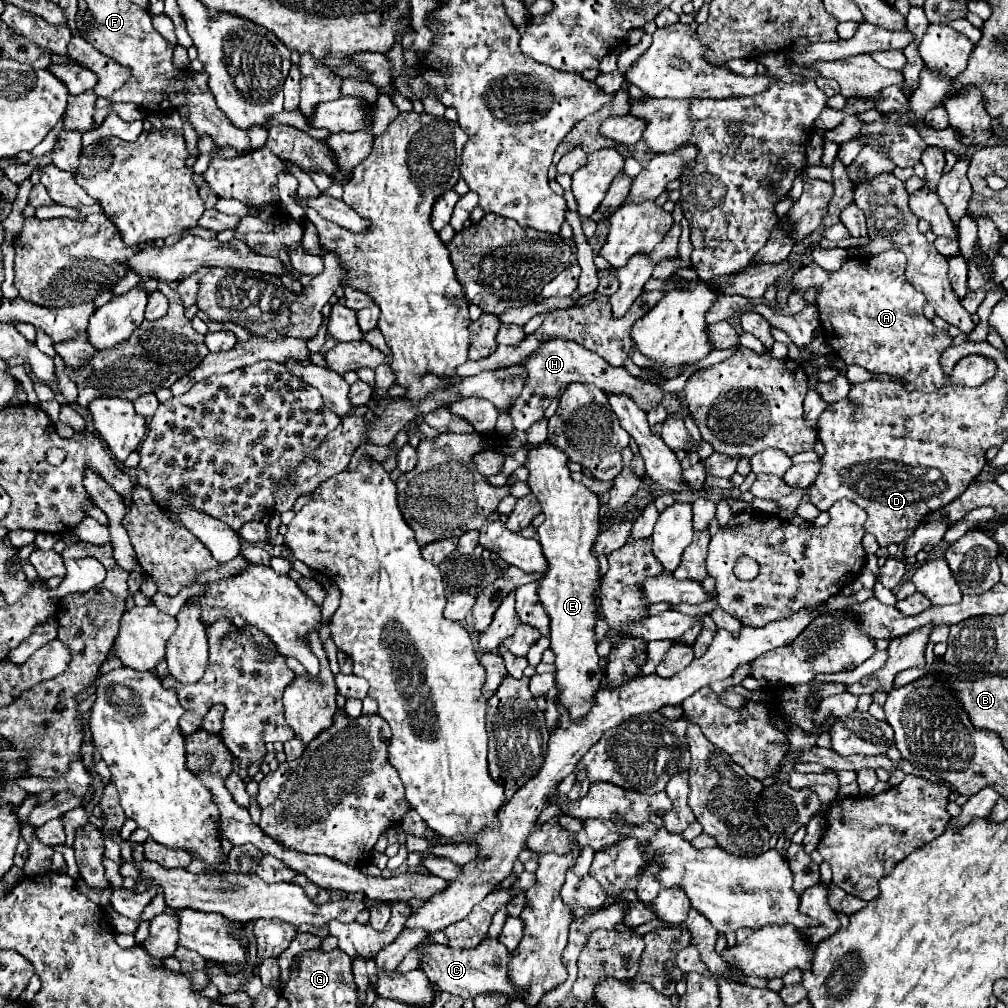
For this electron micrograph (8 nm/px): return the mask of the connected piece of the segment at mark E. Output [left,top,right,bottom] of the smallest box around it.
[523,442,603,720]

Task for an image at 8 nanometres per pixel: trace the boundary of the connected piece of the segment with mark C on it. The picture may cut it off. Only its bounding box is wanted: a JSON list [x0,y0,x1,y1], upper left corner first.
[419,936,519,998]

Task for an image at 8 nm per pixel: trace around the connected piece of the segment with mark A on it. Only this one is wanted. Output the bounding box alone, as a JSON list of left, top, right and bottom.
[793,250,951,392]

